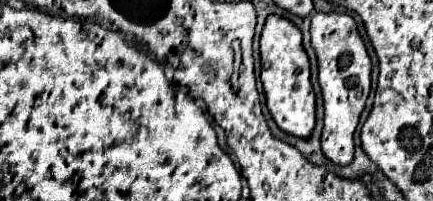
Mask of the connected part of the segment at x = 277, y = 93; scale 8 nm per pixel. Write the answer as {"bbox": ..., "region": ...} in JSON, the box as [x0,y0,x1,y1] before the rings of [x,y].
{"bbox":[259,16,315,136],"region":[[[269,16],[261,40],[259,40],[261,60],[269,60],[269,66],[261,70],[261,82],[263,82],[263,94],[267,108],[277,122],[277,126],[293,136],[309,136],[315,124],[315,94],[311,86],[311,70],[309,70],[309,58],[301,44],[301,32],[295,24],[291,24],[283,16]]]}

